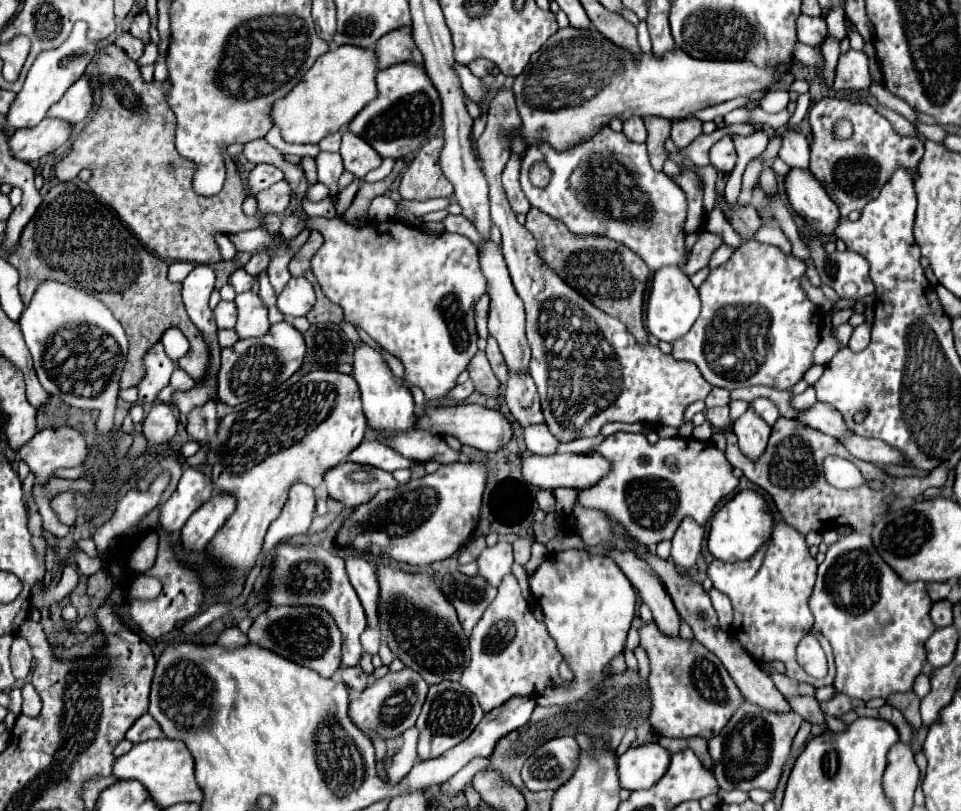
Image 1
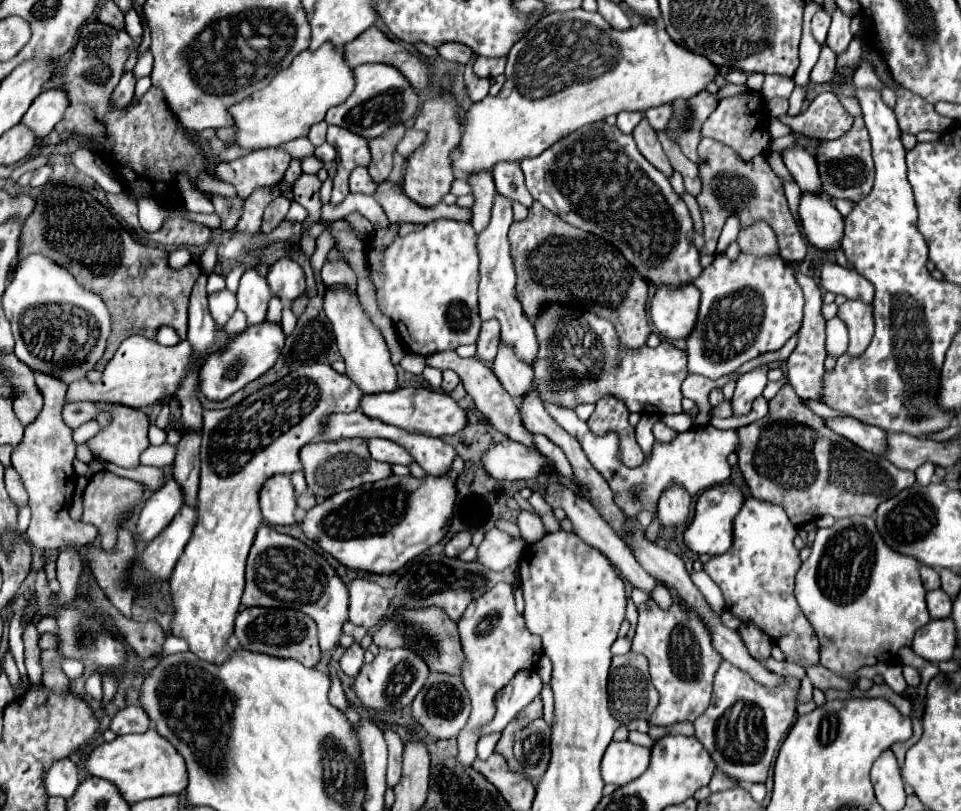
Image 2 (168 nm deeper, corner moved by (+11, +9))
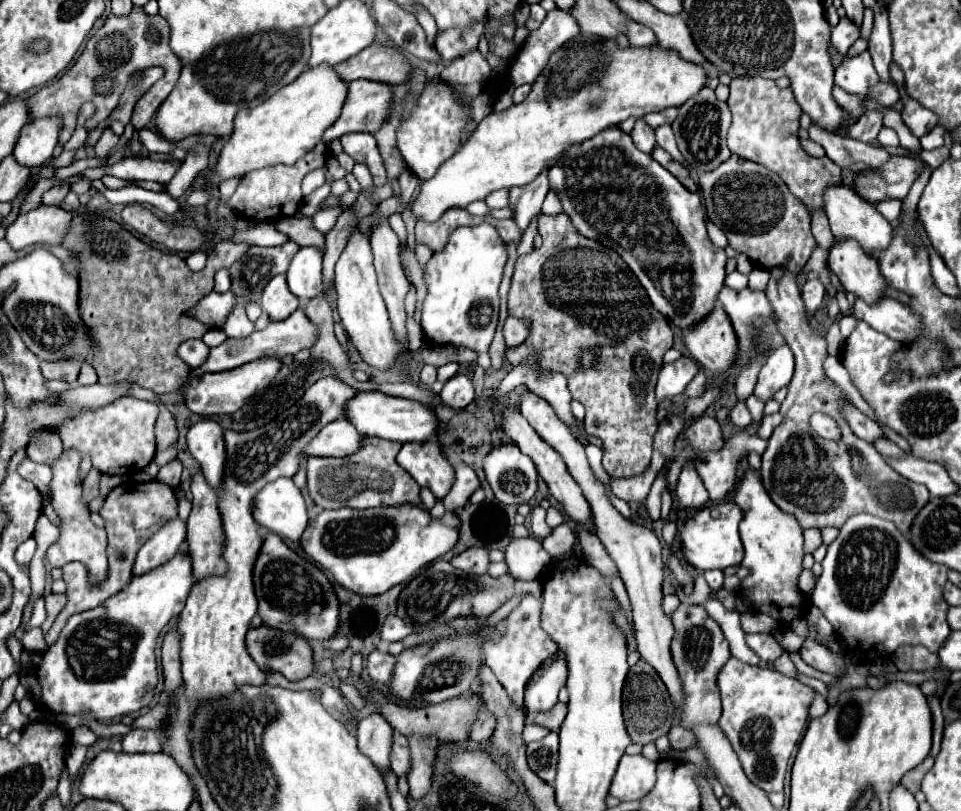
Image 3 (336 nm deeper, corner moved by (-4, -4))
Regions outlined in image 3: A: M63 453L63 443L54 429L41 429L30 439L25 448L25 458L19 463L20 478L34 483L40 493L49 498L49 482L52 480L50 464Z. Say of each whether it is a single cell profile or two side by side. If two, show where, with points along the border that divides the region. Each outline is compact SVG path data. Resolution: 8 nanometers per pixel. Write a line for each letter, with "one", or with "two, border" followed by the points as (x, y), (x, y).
A: two, border (25, 454), (34, 461), (49, 466)

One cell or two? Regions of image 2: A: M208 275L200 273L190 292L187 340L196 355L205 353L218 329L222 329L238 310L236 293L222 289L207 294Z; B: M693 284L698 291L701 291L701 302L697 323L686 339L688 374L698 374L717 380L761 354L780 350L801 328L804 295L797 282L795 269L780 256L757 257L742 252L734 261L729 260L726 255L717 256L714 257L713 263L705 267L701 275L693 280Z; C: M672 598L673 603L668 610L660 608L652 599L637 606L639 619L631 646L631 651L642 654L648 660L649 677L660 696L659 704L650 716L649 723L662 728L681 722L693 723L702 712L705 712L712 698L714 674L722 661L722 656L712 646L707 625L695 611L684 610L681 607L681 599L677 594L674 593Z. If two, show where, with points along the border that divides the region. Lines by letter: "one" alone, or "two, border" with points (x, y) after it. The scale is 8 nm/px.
A: two, border (208, 295), (206, 308), (218, 328)
B: one
C: one

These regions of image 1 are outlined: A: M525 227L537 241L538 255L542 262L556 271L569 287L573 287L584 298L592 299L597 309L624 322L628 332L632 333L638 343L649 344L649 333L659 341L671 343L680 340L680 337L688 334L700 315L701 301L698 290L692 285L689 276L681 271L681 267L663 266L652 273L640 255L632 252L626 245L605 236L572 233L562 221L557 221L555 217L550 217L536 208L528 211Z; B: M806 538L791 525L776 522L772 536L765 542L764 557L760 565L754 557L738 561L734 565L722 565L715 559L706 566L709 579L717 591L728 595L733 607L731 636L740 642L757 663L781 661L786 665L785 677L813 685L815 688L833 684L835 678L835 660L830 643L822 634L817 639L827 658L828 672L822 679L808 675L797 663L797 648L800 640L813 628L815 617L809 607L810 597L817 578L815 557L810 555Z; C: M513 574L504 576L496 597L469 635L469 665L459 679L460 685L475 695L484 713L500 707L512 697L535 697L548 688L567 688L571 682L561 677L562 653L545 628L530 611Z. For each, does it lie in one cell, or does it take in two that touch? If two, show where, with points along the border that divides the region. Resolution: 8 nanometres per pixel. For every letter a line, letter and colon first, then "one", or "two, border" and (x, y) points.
A: two, border (652, 273), (643, 299), (644, 327), (649, 332)
B: one
C: one

